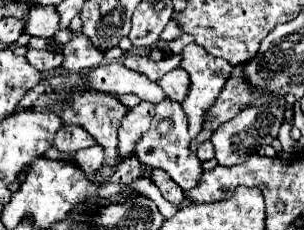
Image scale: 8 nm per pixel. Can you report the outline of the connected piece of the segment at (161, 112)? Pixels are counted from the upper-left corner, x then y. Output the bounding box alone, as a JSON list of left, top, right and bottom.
[133,98,203,190]

